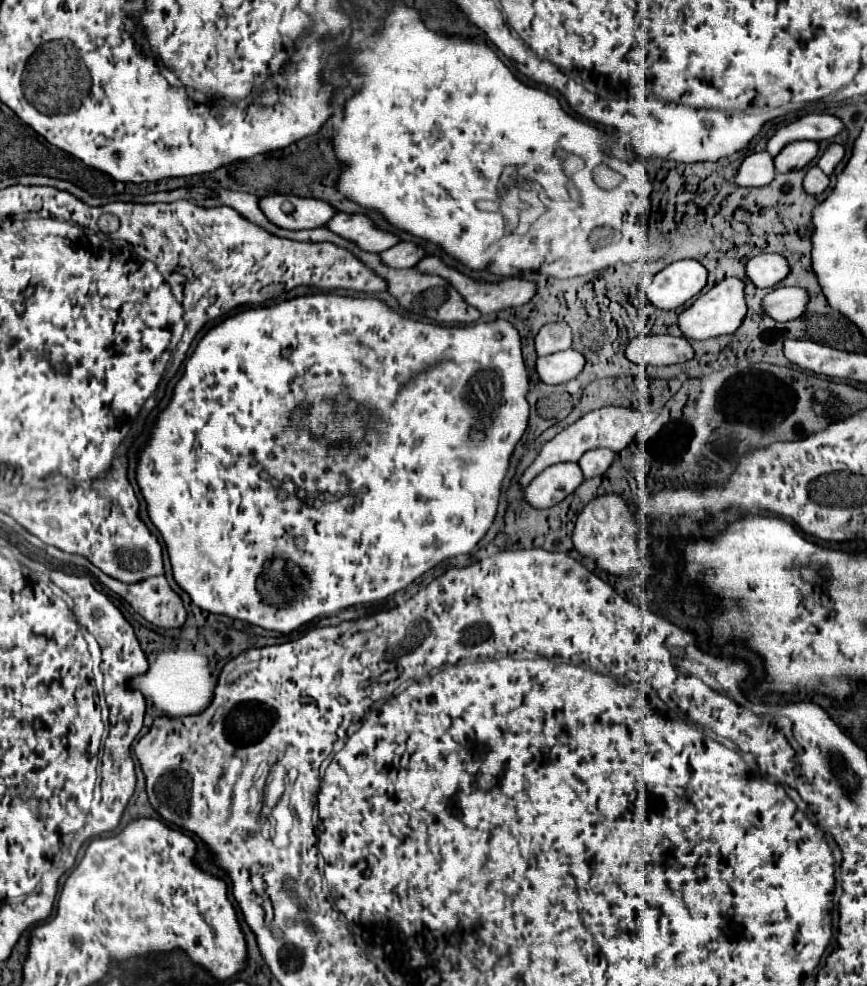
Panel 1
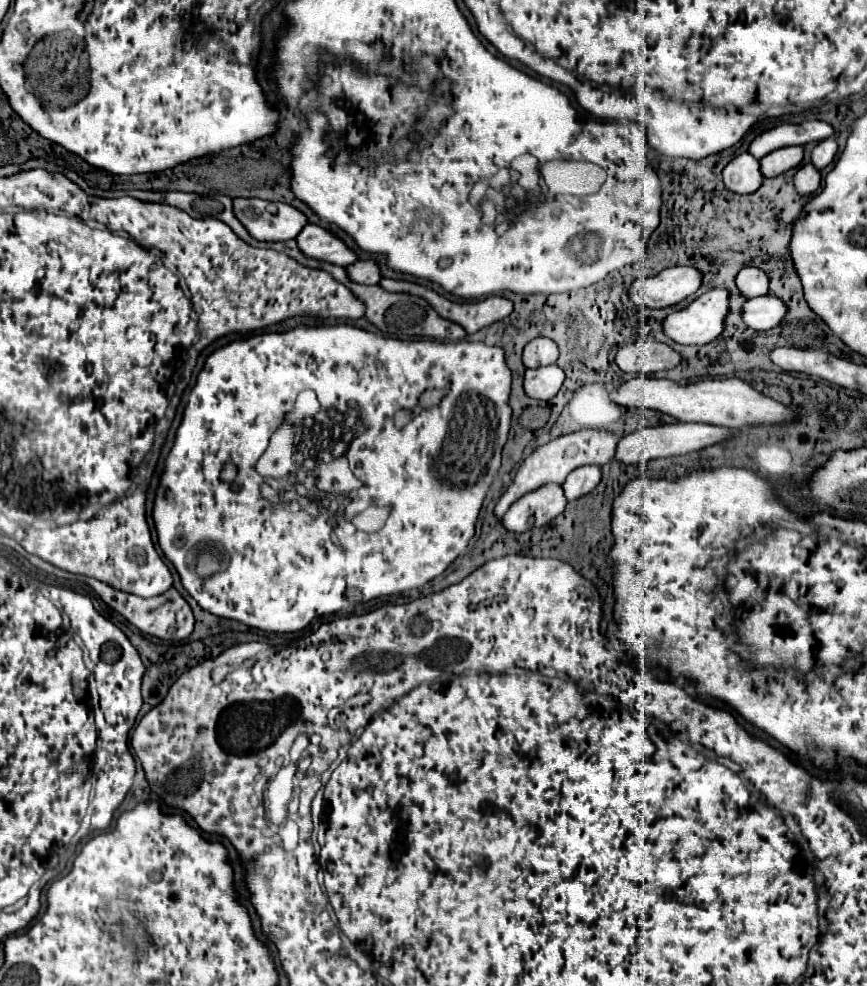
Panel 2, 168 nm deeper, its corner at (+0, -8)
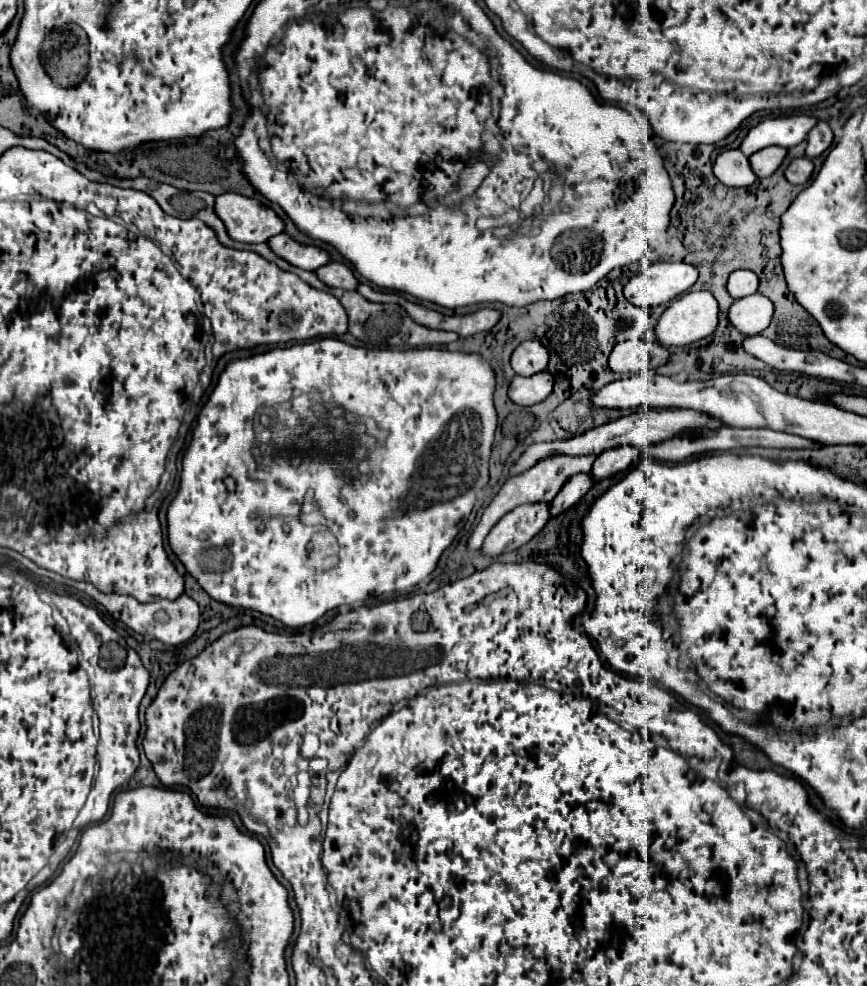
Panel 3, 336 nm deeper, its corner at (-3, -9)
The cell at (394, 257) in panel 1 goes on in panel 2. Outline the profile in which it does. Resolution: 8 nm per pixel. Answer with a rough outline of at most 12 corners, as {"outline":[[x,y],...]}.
{"outline":[[374,259],[348,265],[348,275],[356,283],[378,285],[380,265]]}

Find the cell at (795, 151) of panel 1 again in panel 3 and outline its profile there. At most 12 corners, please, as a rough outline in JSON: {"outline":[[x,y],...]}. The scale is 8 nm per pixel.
{"outline":[[767,146],[749,162],[757,178],[771,176],[787,150]]}

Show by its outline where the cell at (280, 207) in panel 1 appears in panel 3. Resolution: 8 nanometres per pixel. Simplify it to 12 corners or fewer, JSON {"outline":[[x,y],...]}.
{"outline":[[215,196],[229,238],[267,242],[283,222],[255,198]]}

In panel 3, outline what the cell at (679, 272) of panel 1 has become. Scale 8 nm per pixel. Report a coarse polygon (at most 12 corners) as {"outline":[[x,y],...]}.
{"outline":[[657,262],[623,296],[641,308],[671,302],[697,282],[685,262]]}

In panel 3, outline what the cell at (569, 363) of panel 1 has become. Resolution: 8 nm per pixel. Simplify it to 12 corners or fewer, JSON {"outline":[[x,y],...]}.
{"outline":[[549,372],[515,376],[507,396],[513,404],[533,406],[553,390]]}

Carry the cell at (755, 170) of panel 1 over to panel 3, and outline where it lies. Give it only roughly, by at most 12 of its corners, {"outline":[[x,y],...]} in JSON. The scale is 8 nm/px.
{"outline":[[721,152],[713,172],[725,186],[749,186],[757,180],[747,156]]}

